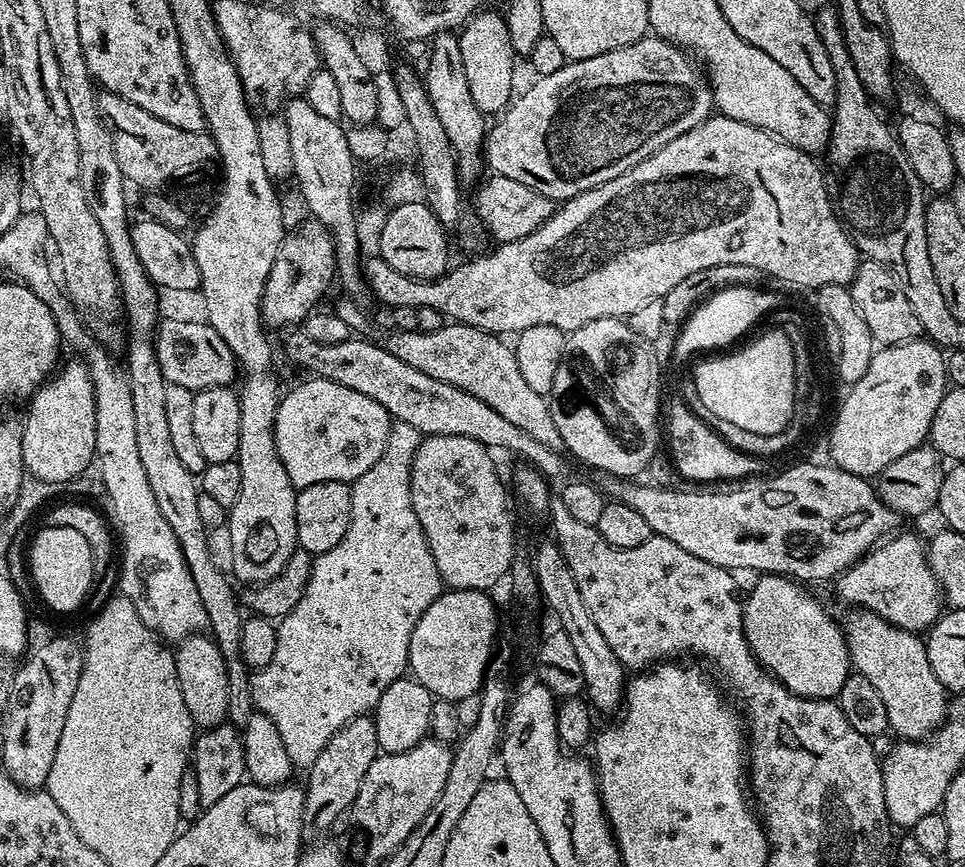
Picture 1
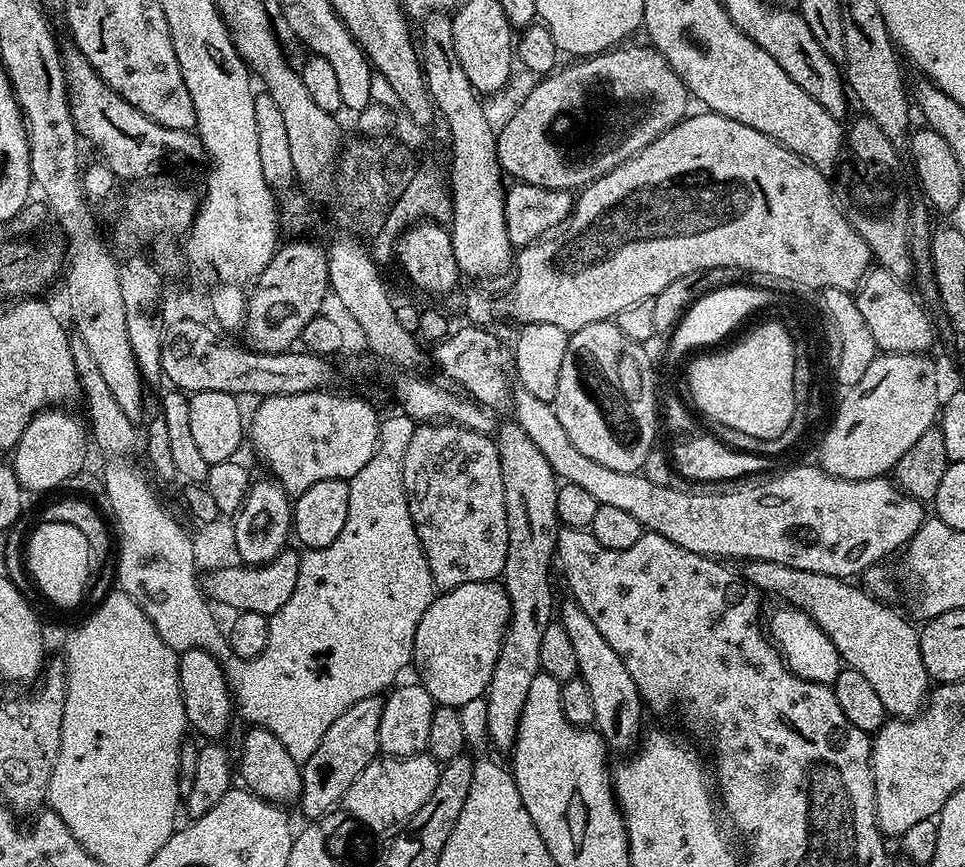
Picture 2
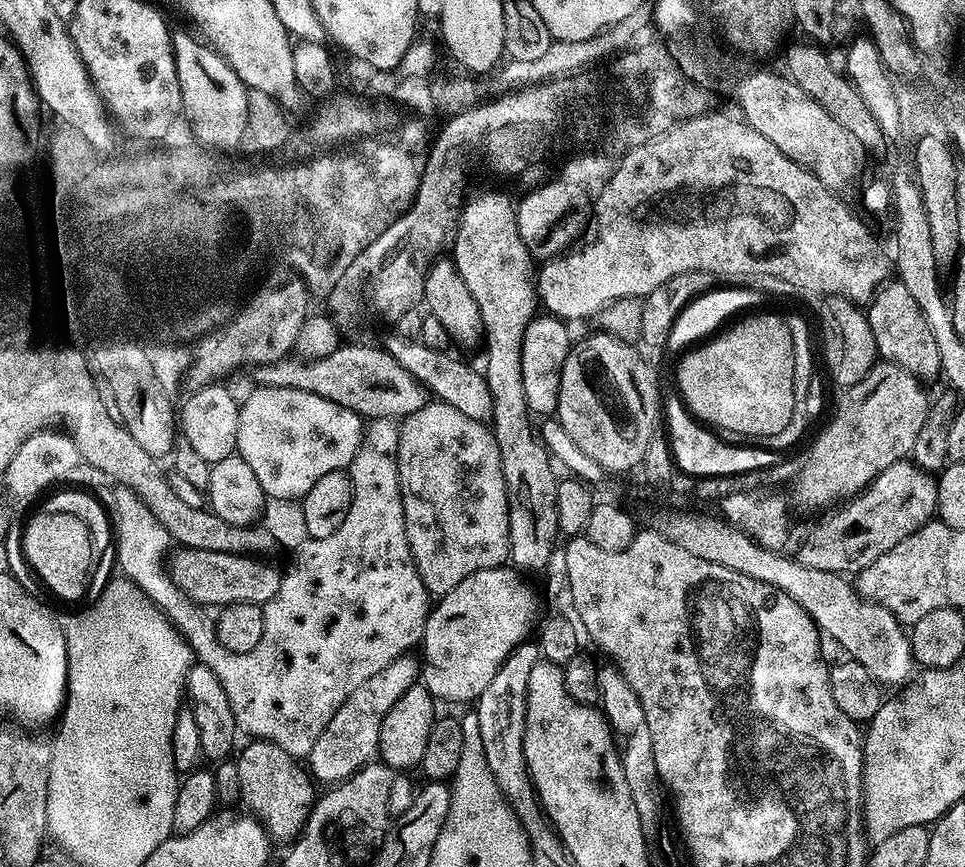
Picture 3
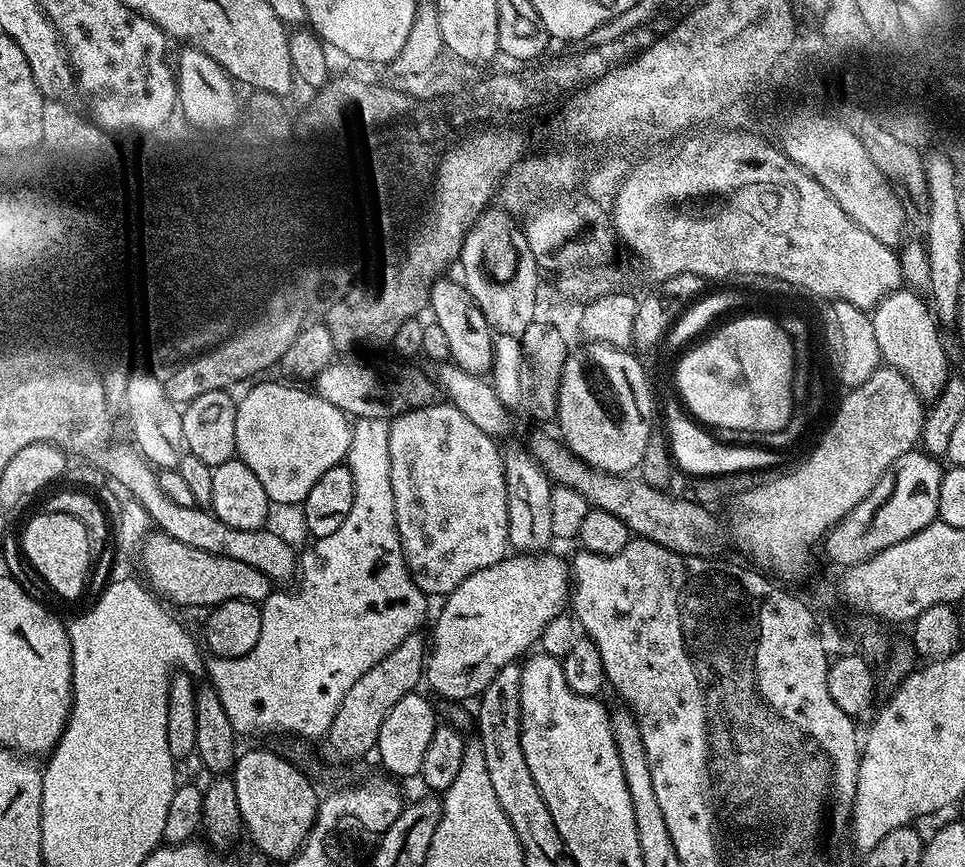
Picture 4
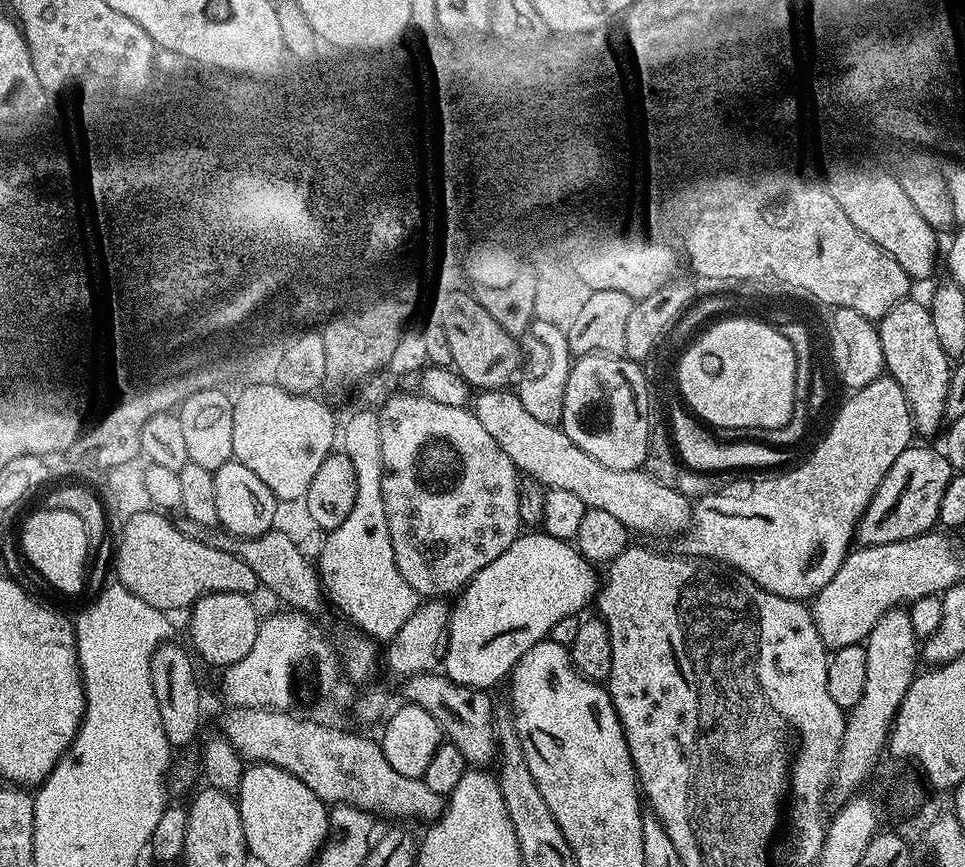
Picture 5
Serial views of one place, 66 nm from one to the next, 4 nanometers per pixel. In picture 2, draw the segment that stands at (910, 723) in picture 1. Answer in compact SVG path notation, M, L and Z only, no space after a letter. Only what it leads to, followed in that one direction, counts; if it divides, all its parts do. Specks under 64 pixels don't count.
M750 560L743 565L742 575L749 584L755 586L761 593L774 592L776 595L781 596L781 601L787 602L791 607L800 608L803 612L810 617L820 629L830 638L830 642L834 642L834 646L838 650L841 661L847 667L858 670L858 674L862 674L862 678L866 678L866 682L870 682L870 686L874 686L874 690L878 693L878 698L882 698L882 706L885 713L892 718L911 718L920 713L925 707L926 701L930 695L930 681L928 678L928 671L926 666L922 666L922 650L920 649L920 633L917 625L912 625L910 621L903 620L894 609L888 608L889 606L885 601L876 599L871 592L865 590L863 587L857 586L855 583L849 582L847 579L839 576L831 576L830 574L814 574L814 570L794 570L790 566L782 566L778 562L766 562L765 560Z

